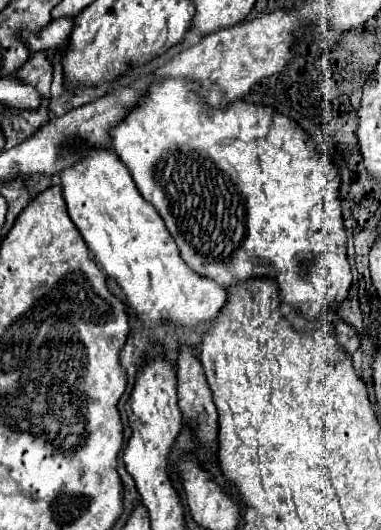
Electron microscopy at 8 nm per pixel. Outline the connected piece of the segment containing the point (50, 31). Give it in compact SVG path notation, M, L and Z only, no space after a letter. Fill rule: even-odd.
M72 17L68 19L60 19L60 21L50 21L50 25L40 31L38 35L32 33L24 33L22 39L28 43L30 51L38 51L38 49L56 49L56 47L66 47L68 43L68 35L72 31Z

